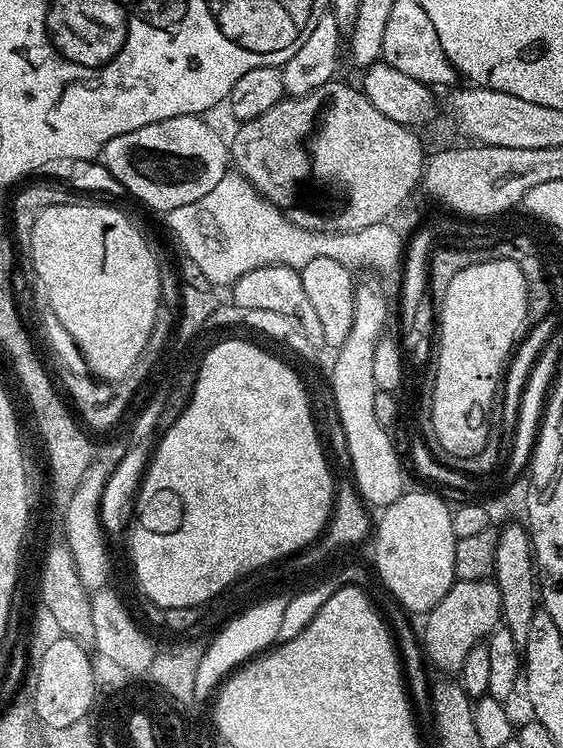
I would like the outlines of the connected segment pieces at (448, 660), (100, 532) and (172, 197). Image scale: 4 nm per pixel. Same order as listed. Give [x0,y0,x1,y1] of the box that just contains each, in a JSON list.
[[422,579,502,674],[62,458,110,590],[102,116,230,214]]

